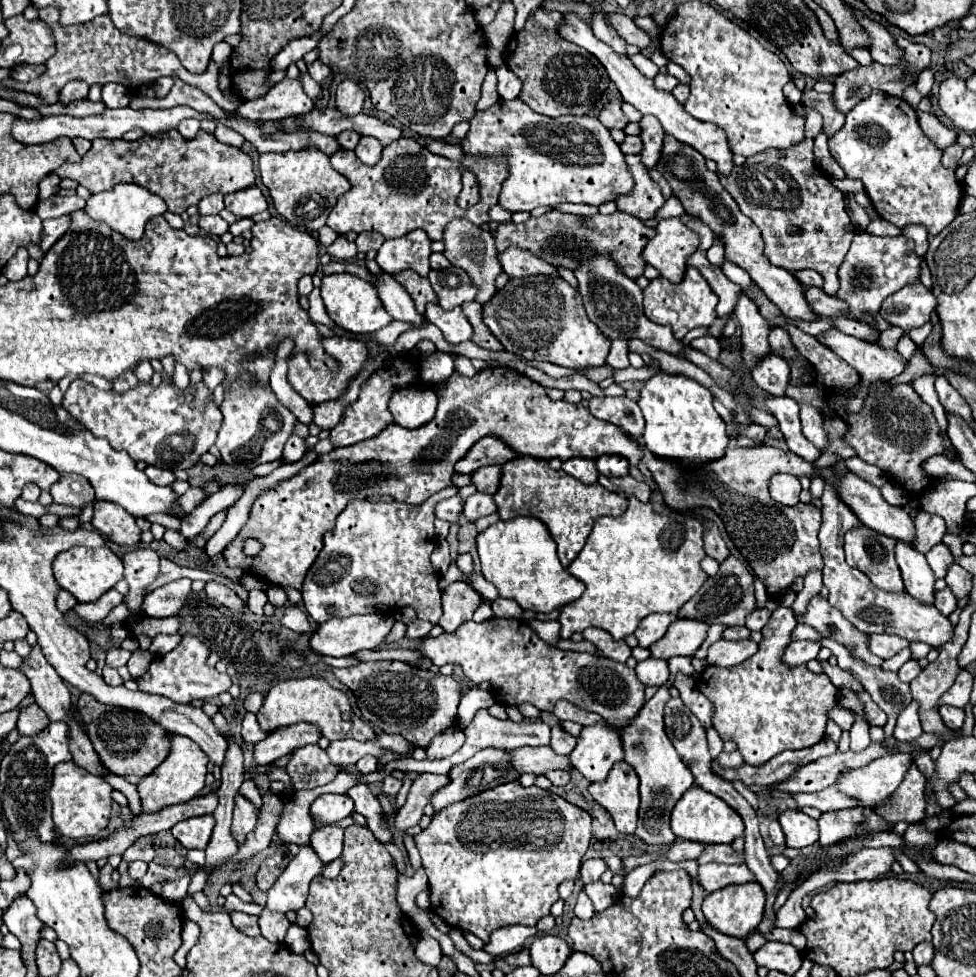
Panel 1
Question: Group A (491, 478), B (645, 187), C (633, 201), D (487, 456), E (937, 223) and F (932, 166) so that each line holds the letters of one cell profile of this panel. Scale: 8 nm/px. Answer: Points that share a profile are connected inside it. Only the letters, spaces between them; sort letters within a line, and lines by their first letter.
A
B C
D
E F

